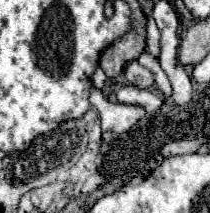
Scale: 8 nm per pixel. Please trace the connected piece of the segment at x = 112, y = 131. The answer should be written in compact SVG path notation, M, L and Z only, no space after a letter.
M95 85L91 87L91 105L97 109L101 117L101 131L103 131L103 143L109 143L113 137L129 131L133 125L137 125L139 119L147 115L143 107L137 105L121 105L121 103L111 103L103 97L101 89Z

